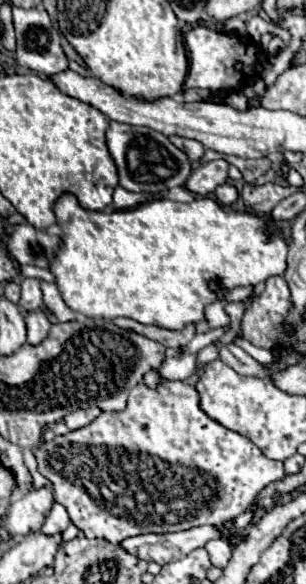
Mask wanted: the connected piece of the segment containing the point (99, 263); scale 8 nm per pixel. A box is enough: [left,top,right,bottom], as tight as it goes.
[49,193,289,331]

